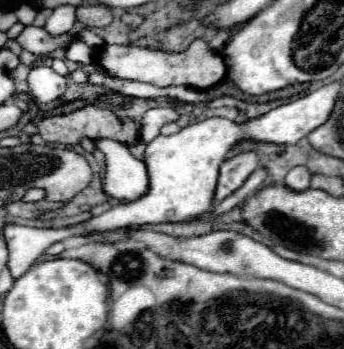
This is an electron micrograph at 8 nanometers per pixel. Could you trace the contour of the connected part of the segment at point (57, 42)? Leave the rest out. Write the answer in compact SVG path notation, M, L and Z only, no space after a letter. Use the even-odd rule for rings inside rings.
M29 25L25 27L25 31L17 37L19 45L31 53L35 53L37 57L43 57L43 55L49 55L53 53L55 49L67 49L71 43L79 41L79 35L73 35L73 33L63 33L59 37L51 37L43 27L35 27L35 25Z

